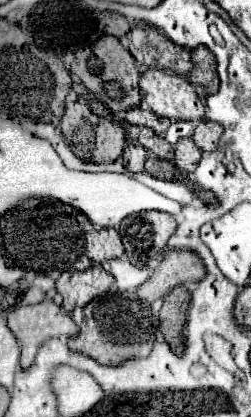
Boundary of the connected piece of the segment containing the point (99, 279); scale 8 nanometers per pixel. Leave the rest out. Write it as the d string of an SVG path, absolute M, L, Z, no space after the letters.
M94 263L86 271L62 273L56 281L56 291L64 297L62 307L70 313L74 307L84 307L94 297L104 295L112 283L114 277L102 265Z

